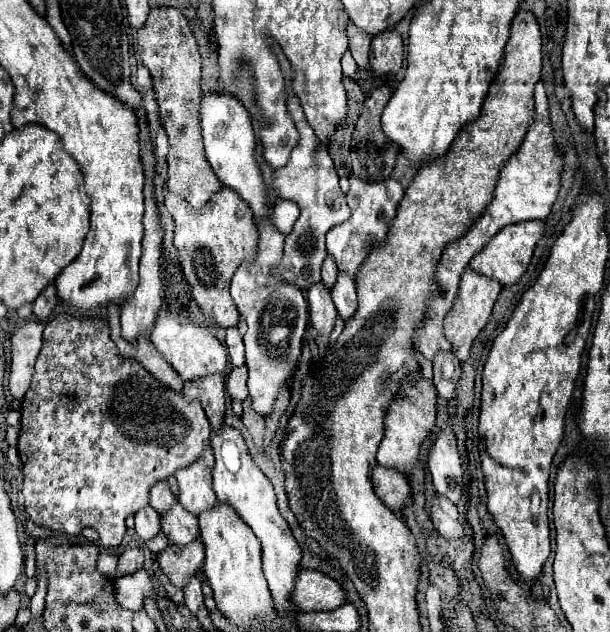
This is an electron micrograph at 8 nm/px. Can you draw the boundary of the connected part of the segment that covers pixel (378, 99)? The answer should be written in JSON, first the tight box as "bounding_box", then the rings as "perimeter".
{"bounding_box":[350,86,400,182],"perimeter":[[[380,86],[364,102],[364,110],[362,110],[362,114],[354,126],[354,134],[352,134],[350,164],[352,164],[352,176],[356,176],[356,178],[370,180],[370,182],[380,182],[380,180],[390,178],[390,172],[394,168],[394,160],[400,152],[400,148],[396,148],[396,144],[392,144],[392,140],[388,140],[388,136],[384,136],[384,132],[380,128],[380,116],[382,116],[384,106],[390,98],[392,98],[392,88]]]}

